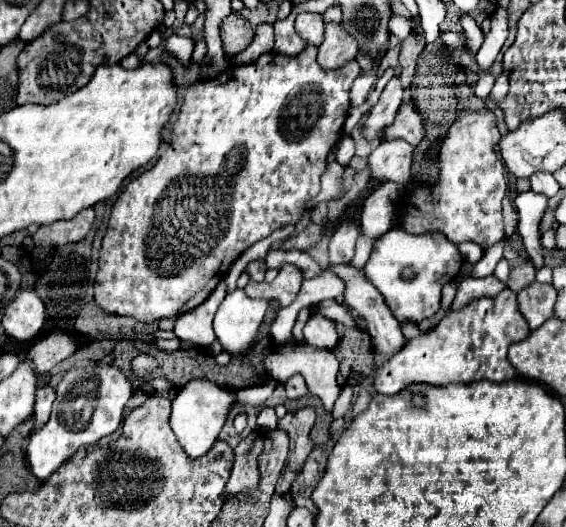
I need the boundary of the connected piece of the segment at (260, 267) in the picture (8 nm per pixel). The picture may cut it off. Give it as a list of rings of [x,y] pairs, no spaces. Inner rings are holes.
[[[255,260],[255,262],[247,264],[245,274],[247,274],[251,280],[255,280],[255,282],[263,282],[265,270],[267,270],[267,268],[265,268],[265,260]]]

